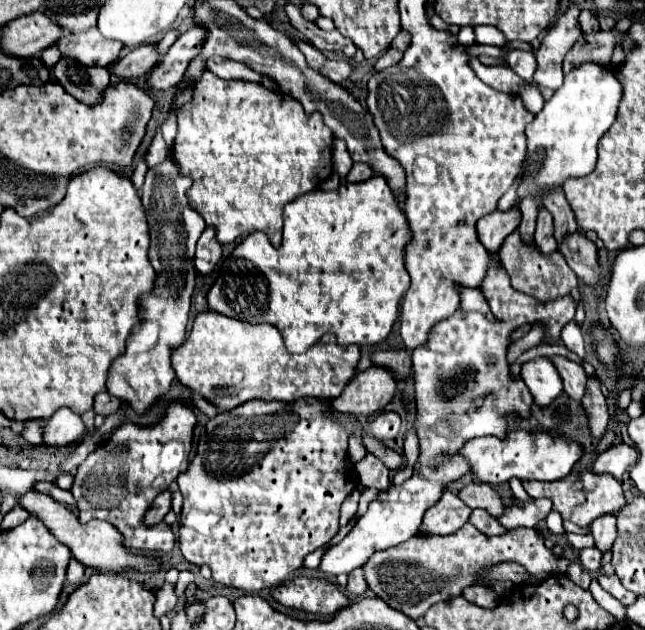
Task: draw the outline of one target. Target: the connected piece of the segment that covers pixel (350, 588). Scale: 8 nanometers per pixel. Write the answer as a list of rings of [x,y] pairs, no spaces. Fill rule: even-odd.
[[[355,568],[349,574],[349,584],[347,584],[347,592],[349,594],[363,594],[367,590],[367,582],[363,576],[363,568]]]

